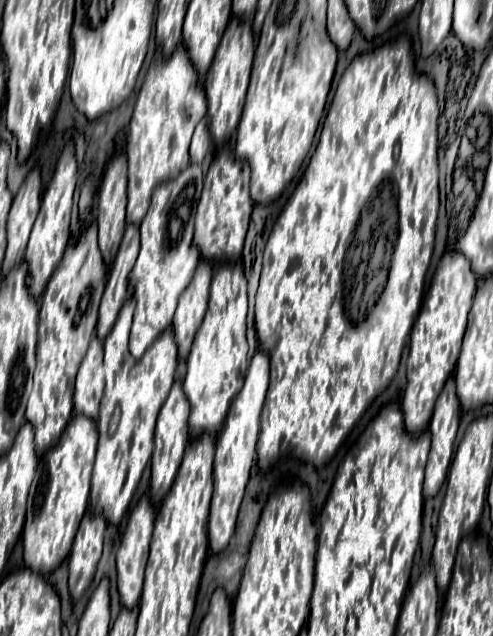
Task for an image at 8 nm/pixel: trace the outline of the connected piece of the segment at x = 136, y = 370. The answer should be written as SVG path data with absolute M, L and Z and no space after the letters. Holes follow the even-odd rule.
M131 297L123 303L117 321L109 335L103 341L105 349L105 393L101 399L97 429L99 429L99 447L95 459L89 496L89 511L103 513L103 517L117 525L137 489L141 473L148 465L153 453L153 429L157 413L167 399L167 393L173 385L173 373L177 365L177 343L173 337L173 329L167 327L147 349L147 353L135 361L127 349L127 337L131 327L133 301ZM115 405L121 407L121 419L115 433L109 433L109 419L113 415Z

